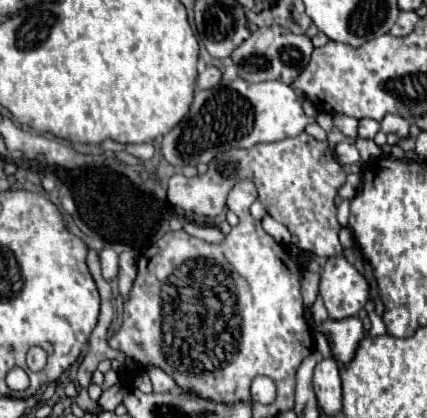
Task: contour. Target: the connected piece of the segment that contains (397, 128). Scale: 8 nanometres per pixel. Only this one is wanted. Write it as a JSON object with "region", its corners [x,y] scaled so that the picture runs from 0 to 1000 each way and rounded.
{"region":[[[904,275],[895,289],[890,289],[890,304],[899,318],[927,318],[927,323],[956,323],[956,304],[960,294],[937,280],[937,275]]]}

